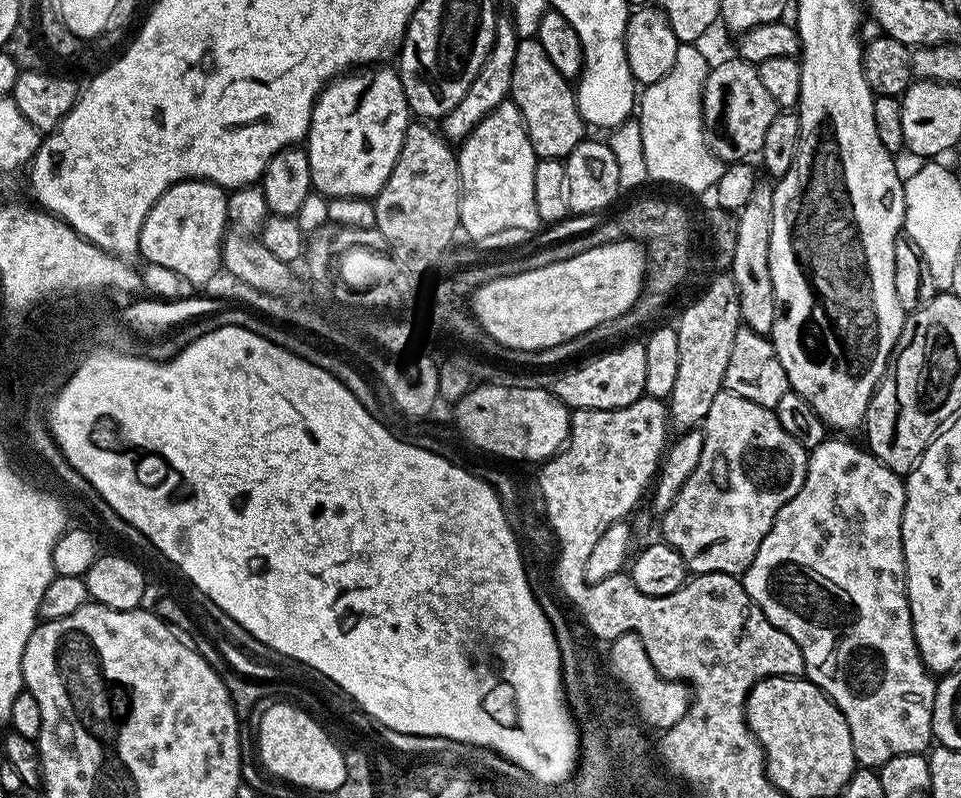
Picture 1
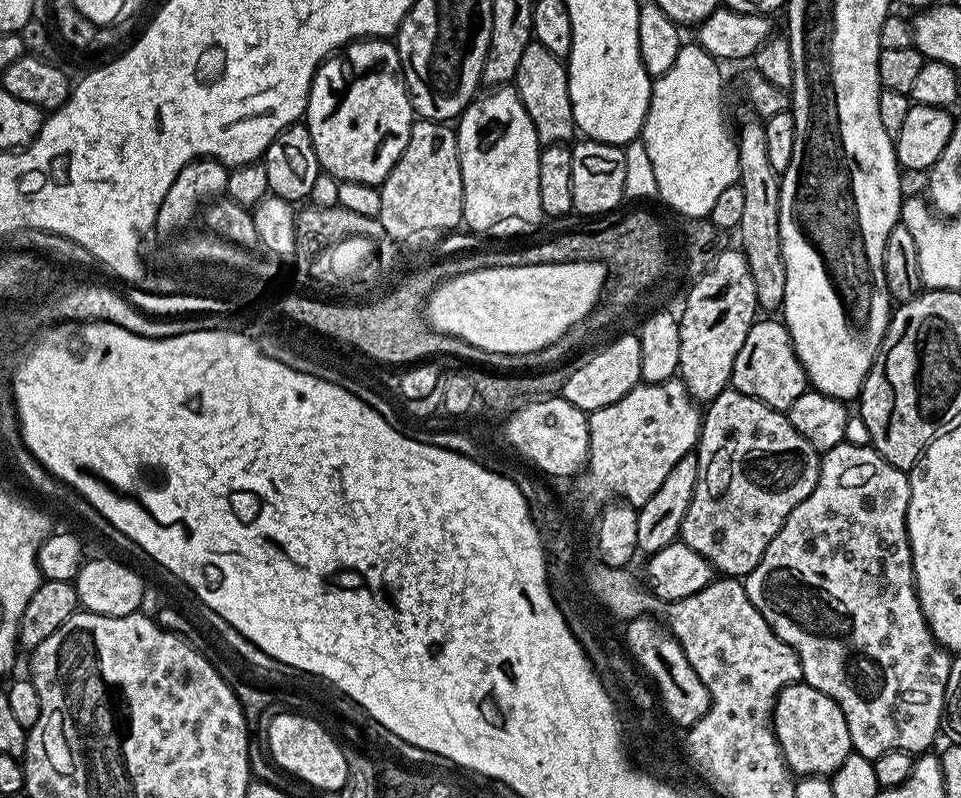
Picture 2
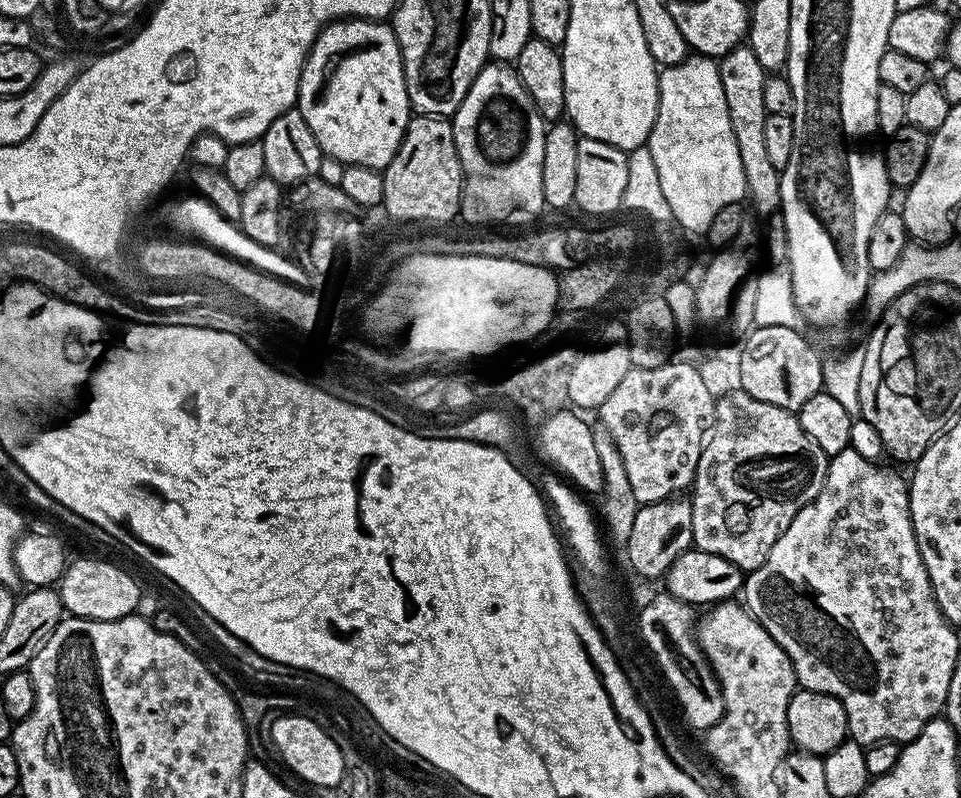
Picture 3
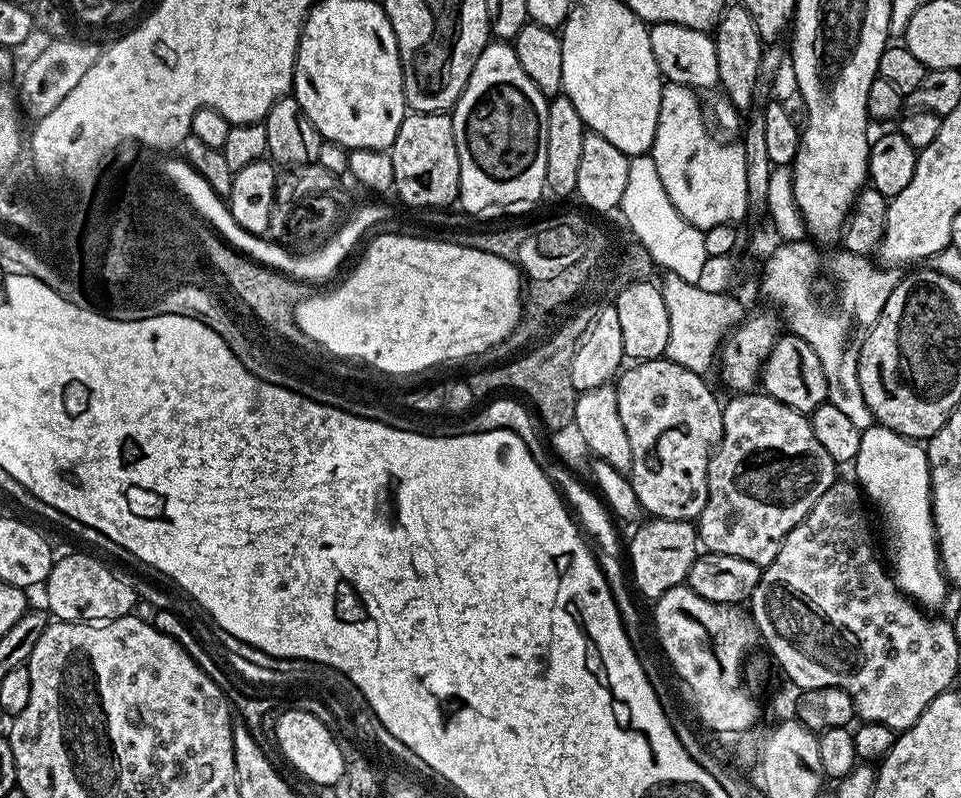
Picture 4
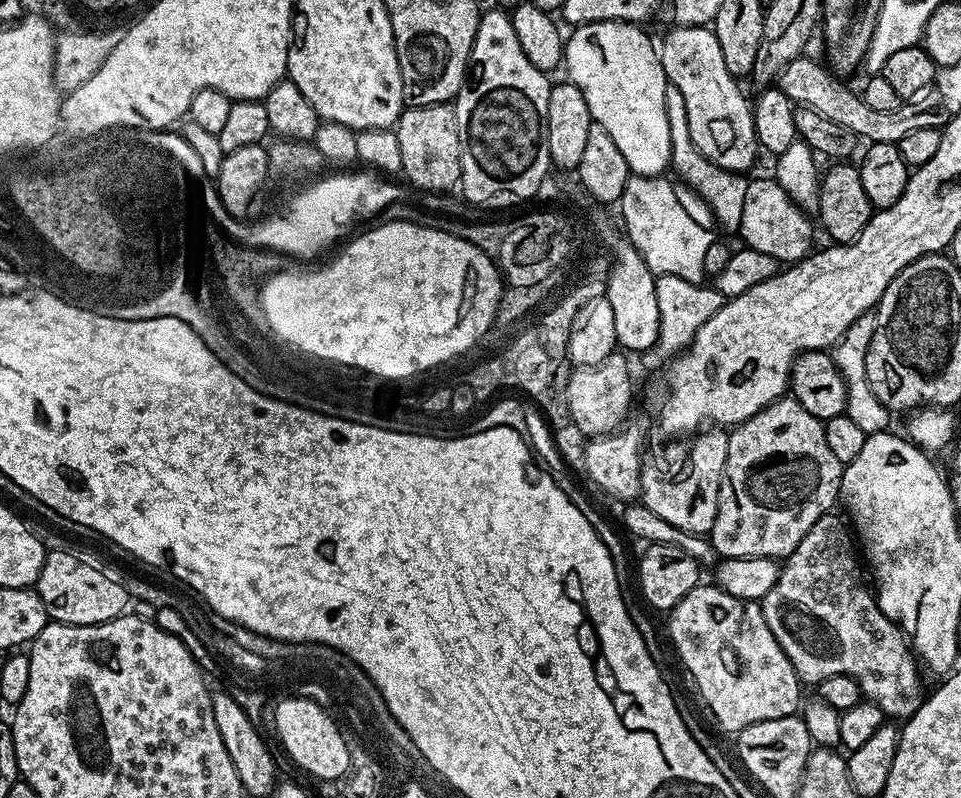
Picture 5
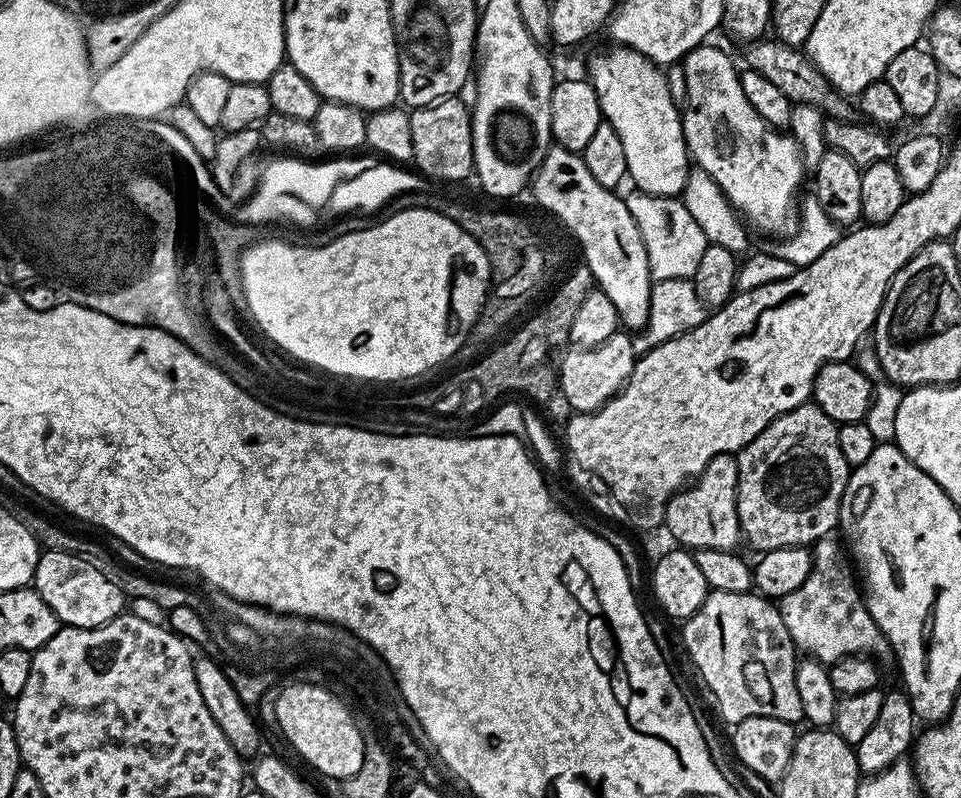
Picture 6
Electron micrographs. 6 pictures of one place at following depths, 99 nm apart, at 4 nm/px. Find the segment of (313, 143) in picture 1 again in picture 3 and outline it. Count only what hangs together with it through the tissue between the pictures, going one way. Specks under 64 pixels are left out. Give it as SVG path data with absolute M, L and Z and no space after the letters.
M349 18L321 28L311 52L304 59L295 107L299 108L302 118L306 118L306 126L310 126L310 134L314 134L324 156L346 166L353 164L377 170L387 168L404 140L404 131L410 119L404 63L391 27L384 22Z

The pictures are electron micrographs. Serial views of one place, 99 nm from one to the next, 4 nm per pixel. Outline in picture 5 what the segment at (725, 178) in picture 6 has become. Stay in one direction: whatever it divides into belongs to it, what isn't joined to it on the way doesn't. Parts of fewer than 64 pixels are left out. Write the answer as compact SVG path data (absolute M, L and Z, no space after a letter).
M676 26L673 32L664 36L664 41L659 41L658 51L662 70L666 74L669 84L673 84L682 94L686 106L686 118L689 122L689 134L693 146L702 155L724 171L744 174L747 168L756 160L758 145L756 131L752 121L752 107L749 97L744 97L744 92L739 88L737 77L726 70L726 62L722 58L722 46L718 46L716 33L708 26Z

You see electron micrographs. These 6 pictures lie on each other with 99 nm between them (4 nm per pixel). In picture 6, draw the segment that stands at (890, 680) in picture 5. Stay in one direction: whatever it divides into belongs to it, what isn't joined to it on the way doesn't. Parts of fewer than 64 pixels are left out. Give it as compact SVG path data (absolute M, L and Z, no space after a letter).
M832 539L816 541L811 549L812 569L806 582L802 582L798 590L786 594L779 601L782 622L786 622L786 630L790 630L790 638L797 649L805 657L815 658L825 666L835 664L844 656L871 654L881 658L880 656L889 655L888 639L882 634L878 622L874 622L868 607L864 605L853 565L841 541Z

